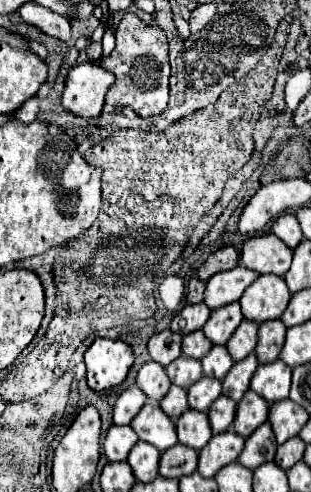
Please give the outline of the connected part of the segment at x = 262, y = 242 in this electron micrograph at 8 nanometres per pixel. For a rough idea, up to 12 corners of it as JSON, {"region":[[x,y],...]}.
{"region":[[275,236],[245,240],[241,264],[283,276],[293,252]]}

